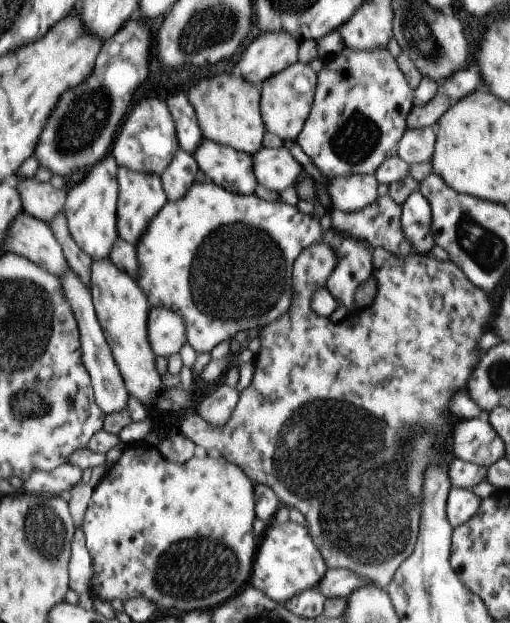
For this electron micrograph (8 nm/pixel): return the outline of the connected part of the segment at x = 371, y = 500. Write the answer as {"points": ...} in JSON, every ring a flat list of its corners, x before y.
{"points":[[332,239,324,240,305,247,293,261,291,267,291,300,288,309,276,320,266,324,255,334,259,341,259,350,252,361,253,372,250,384,239,392,239,399,222,426,213,428,196,413,186,415,180,425,182,435,187,437,200,453,216,454,227,462,237,465,246,477,256,484,268,486,279,499,282,506,297,509,305,519,305,526,313,544,321,553,328,569,344,568,355,576,373,584,377,588,386,589,398,565,412,553,418,529,419,511,421,510,421,481,426,464,437,458,439,447,444,446,444,439,449,440,453,417,447,409,450,396,456,390,465,391,466,380,477,364,476,339,486,329,486,323,492,321,492,307,486,299,486,292,472,285,460,268,449,259,445,262,437,260,430,252,417,254,412,251,405,256,395,256,384,248,371,248,372,273,376,291,372,301,362,309,347,312,345,318,332,323,328,318,317,316,309,306,314,292,314,253,316,249,332,248]]}

